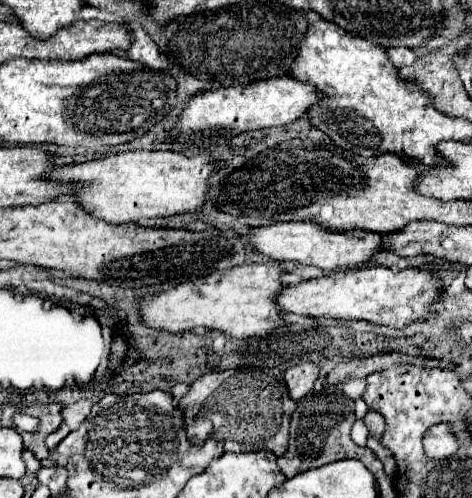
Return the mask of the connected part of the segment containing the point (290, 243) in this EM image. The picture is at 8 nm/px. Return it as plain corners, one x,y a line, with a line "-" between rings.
289,221
275,222
269,226
259,226
251,228
249,232
249,244
279,262
299,262
299,264
309,264
317,266
323,270
335,270
335,268
361,268
367,264
367,260
381,250
379,246
379,234
375,232
335,232
327,230
319,224
311,221

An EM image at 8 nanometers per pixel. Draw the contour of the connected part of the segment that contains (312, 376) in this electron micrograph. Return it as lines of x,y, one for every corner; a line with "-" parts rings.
303,362
303,364
291,366
285,372
289,396
293,400
301,400
313,388
313,382
317,380
317,376
319,376
319,366
313,362

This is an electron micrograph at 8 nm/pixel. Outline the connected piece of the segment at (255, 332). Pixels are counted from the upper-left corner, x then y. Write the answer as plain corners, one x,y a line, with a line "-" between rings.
241,264
227,270
211,270
207,276
189,280
183,284
177,284
171,290
153,294
151,298
137,300
139,308
139,320
143,326
153,330
165,330
165,332
187,332
195,326
203,326
207,330
219,330
223,334
229,334
233,338
251,338
251,336
265,336
273,332
275,328
283,326
281,310
275,306
275,294
283,290
283,284
279,282
279,276
283,270
277,264

